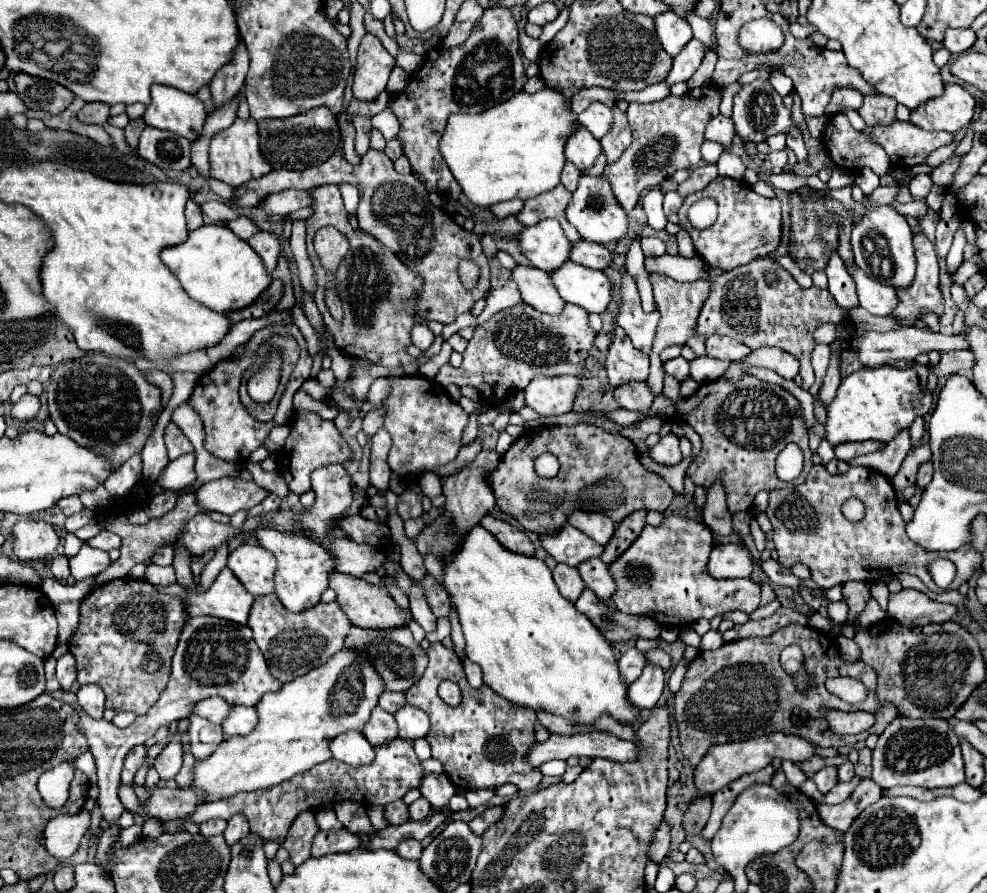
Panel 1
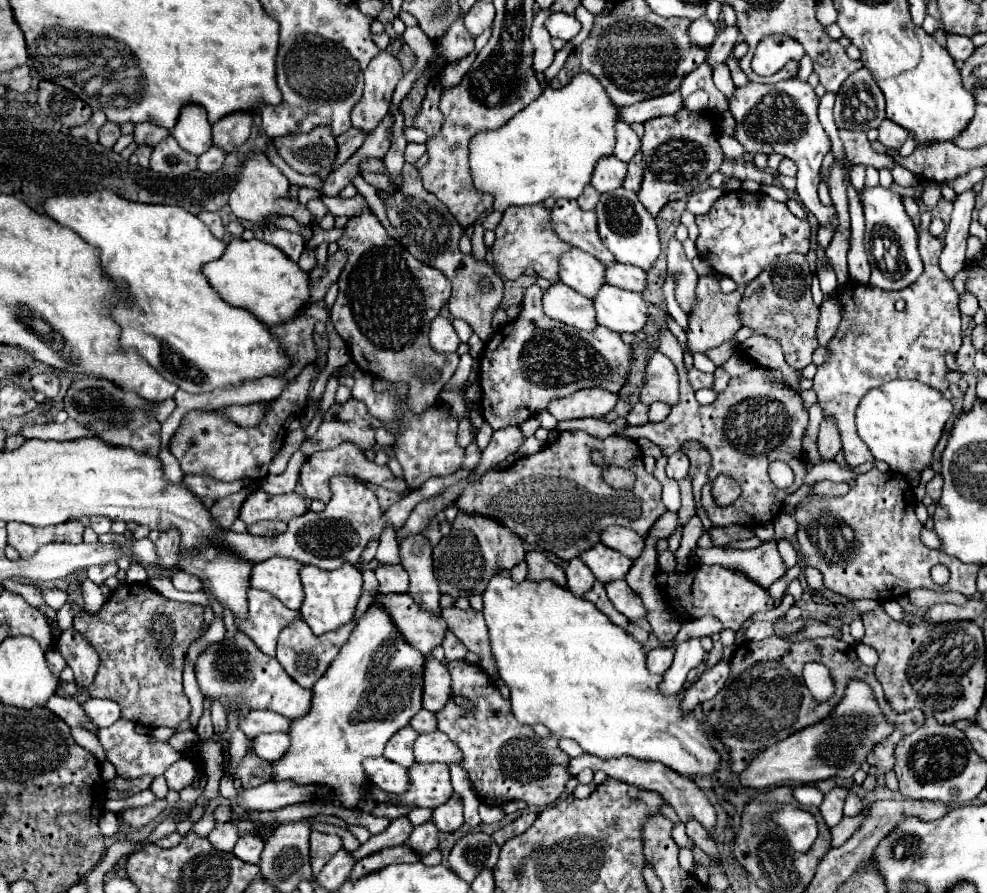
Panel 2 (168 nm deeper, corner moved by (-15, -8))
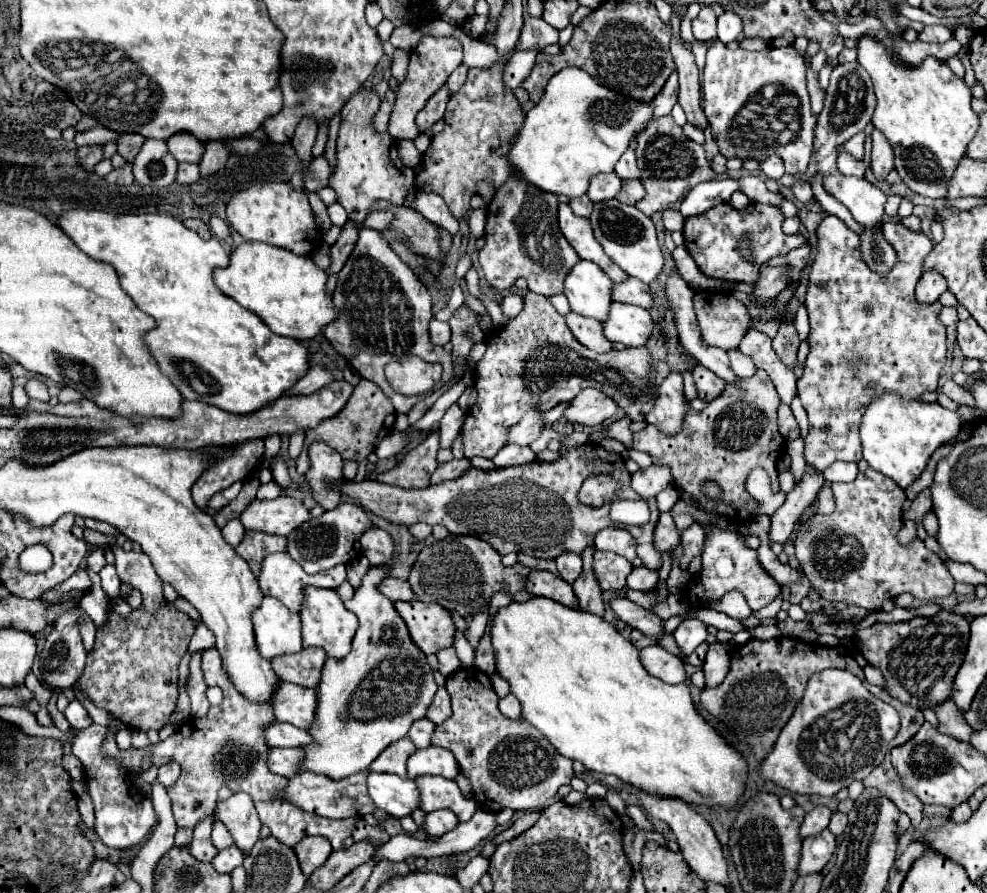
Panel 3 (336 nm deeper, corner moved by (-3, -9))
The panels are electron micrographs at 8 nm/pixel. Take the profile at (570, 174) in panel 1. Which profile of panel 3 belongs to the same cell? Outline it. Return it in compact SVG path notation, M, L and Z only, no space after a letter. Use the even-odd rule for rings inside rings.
M588 195L572 199L572 201L570 201L570 207L572 207L572 211L574 211L576 215L580 215L580 217L588 217L588 215L592 213L592 201L588 199Z

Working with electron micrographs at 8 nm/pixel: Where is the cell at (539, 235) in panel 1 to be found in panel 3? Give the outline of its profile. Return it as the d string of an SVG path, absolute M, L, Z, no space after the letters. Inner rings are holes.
M582 259L566 275L564 295L572 311L604 321L608 317L608 305L612 303L612 281L598 265Z

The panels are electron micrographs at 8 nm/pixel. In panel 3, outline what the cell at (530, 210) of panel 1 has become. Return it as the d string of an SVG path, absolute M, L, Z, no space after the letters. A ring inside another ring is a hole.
M558 203L558 223L566 241L572 245L572 249L578 253L580 259L588 259L596 263L614 283L624 281L626 273L602 251L600 243L592 235L592 227L588 219L574 215L568 203Z

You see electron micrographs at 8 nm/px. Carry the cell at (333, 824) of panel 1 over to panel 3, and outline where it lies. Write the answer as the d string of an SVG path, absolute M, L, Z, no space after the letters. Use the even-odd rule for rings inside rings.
M214 647L204 651L202 671L204 671L206 685L218 685L224 691L222 703L216 707L210 707L206 717L188 719L186 723L182 723L178 727L178 731L172 737L168 737L162 743L150 744L143 750L130 747L130 749L122 751L116 745L118 729L108 727L108 733L102 743L102 753L128 773L139 771L146 756L149 757L152 765L160 767L160 765L168 763L166 755L172 755L172 761L176 761L182 767L180 781L172 789L168 789L168 795L172 795L172 811L174 811L174 819L176 819L178 827L194 827L196 821L200 821L202 817L212 813L220 787L228 785L232 793L244 791L254 799L254 805L256 805L262 825L270 827L270 833L276 839L280 839L284 845L294 847L306 835L322 835L338 851L342 847L344 839L352 835L356 817L354 819L328 819L328 817L308 813L292 803L276 801L276 797L272 797L272 793L276 793L276 789L282 789L284 781L288 781L288 779L274 775L266 767L264 753L268 751L268 745L264 741L264 733L260 733L260 725L264 725L264 721L274 721L272 707L266 703L252 703L242 693L238 693L238 689L230 681L228 673L224 671L220 653Z

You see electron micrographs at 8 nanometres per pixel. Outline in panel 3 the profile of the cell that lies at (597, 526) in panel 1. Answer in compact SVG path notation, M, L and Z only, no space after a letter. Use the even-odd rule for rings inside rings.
M606 527L596 535L596 549L600 551L612 551L628 561L636 559L636 541L628 531L622 531L620 527Z

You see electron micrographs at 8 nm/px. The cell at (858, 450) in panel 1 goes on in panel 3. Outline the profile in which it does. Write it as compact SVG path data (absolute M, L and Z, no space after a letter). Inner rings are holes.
M828 215L818 231L816 231L816 259L812 261L810 265L810 281L808 281L808 291L806 291L806 309L808 309L808 315L810 315L810 335L808 335L808 343L810 343L810 353L808 353L808 359L806 359L806 369L804 369L804 375L798 379L798 397L808 413L808 421L810 421L810 429L808 429L808 435L804 439L806 443L806 449L804 449L804 455L806 455L806 463L824 471L828 465L832 465L834 461L854 461L858 463L862 459L862 453L860 453L860 437L858 437L858 425L860 425L860 417L864 413L864 405L868 405L868 401L872 401L872 397L876 393L884 393L884 391L896 391L896 393L904 393L904 397L920 397L922 393L926 391L936 391L938 387L938 379L940 379L940 371L944 369L946 365L946 327L942 325L940 321L940 309L942 309L942 303L936 301L936 303L920 303L916 299L916 293L914 293L914 287L924 271L924 259L926 255L932 251L934 243L930 237L926 237L922 231L912 231L908 227L904 227L902 223L884 223L884 235L888 237L888 241L892 243L892 247L896 249L898 253L898 263L896 267L892 269L892 273L888 273L888 277L880 277L878 273L872 273L866 263L862 261L862 255L860 255L860 245L858 245L858 235L842 221L838 219L836 215Z

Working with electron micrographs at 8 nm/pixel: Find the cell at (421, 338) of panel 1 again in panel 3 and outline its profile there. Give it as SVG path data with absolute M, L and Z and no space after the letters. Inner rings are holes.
M432 317L432 321L430 321L430 341L434 345L446 345L450 341L450 335L452 335L450 325Z

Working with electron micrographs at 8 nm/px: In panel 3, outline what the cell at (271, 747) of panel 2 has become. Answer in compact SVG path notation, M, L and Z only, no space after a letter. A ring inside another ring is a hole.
M270 747L266 753L266 765L272 769L272 773L282 777L292 777L296 771L296 761L300 759L300 749L282 749L282 747Z

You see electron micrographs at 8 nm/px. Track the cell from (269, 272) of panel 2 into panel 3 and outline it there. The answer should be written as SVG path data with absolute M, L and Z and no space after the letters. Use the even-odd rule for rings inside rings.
M246 241L230 253L228 267L214 269L212 277L222 293L256 313L276 335L314 339L328 321L336 319L334 303L326 299L324 271L318 269L312 259L294 255L282 247Z

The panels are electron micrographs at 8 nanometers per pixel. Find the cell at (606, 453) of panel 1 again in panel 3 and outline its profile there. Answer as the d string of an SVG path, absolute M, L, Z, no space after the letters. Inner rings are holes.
M562 443L560 447L560 457L554 461L532 461L532 463L524 463L524 465L516 465L516 467L504 467L504 469L476 469L470 467L468 471L464 471L464 475L460 475L454 481L444 481L438 485L430 485L428 489L400 489L400 487L392 487L392 485L384 485L372 479L364 479L362 483L354 483L354 481L346 481L340 489L342 493L350 495L352 499L356 499L356 503L360 503L366 511L384 517L388 521L394 523L402 523L406 527L414 525L414 523L428 523L428 525L444 525L450 533L456 535L476 535L480 539L484 539L486 543L490 543L500 555L506 553L526 553L532 557L540 557L540 559L556 559L562 553L582 553L586 547L590 547L594 543L594 537L598 531L602 531L604 527L624 527L634 539L636 539L636 547L638 547L638 557L644 561L646 567L650 569L660 569L662 559L660 559L660 551L654 549L652 545L652 533L654 533L654 525L658 521L658 509L656 509L656 501L650 499L648 507L650 507L650 521L646 525L618 525L614 521L610 521L610 503L602 505L602 507L588 507L582 505L578 501L578 489L582 485L582 481L592 475L592 473L610 473L614 477L618 477L624 483L624 491L620 491L614 501L618 499L640 499L640 495L630 487L630 473L624 465L622 455L612 453L608 449L604 449L602 445L594 447L590 443L584 445L576 445L576 447L566 447Z

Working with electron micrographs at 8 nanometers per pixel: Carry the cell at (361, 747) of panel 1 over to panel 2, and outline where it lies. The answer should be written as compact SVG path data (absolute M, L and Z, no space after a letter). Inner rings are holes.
M368 758L364 762L370 782L388 794L404 794L408 790L408 770L400 764L392 764L386 758Z

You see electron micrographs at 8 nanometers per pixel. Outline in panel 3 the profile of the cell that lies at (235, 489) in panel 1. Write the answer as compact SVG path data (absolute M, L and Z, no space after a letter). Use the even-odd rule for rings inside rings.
M280 495L270 501L254 499L238 519L246 529L286 537L296 525L310 519L310 511L298 499Z

